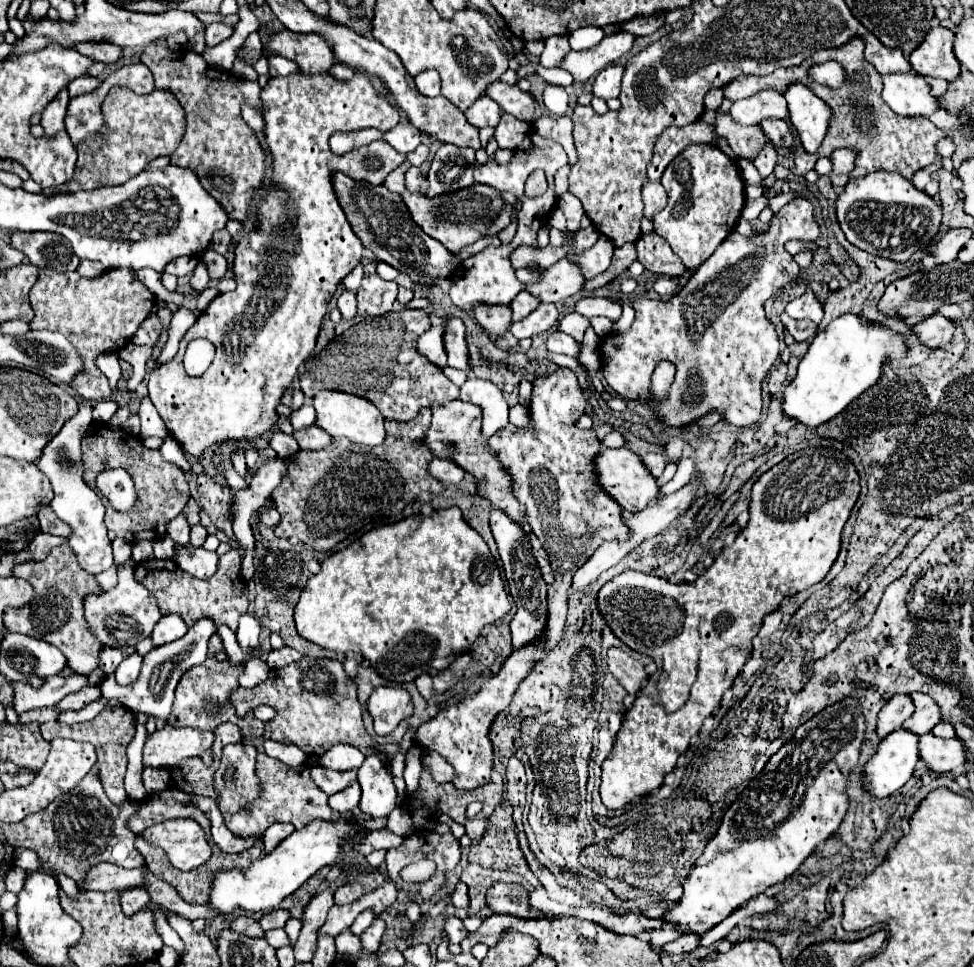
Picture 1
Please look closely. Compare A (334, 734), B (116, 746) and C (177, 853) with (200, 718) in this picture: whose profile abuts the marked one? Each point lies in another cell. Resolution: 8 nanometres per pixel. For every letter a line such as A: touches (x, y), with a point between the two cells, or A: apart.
A: touches (231, 691)
B: apart
C: apart

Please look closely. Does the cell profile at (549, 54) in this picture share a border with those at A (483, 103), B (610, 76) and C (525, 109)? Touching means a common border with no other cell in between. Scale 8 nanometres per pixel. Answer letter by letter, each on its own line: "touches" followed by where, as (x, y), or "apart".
A: apart
B: apart
C: apart

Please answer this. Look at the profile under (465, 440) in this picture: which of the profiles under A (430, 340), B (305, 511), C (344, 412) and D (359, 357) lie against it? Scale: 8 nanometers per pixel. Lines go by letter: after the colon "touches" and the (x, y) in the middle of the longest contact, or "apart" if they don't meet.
A: apart
B: touches (426, 432)
C: apart
D: touches (443, 404)

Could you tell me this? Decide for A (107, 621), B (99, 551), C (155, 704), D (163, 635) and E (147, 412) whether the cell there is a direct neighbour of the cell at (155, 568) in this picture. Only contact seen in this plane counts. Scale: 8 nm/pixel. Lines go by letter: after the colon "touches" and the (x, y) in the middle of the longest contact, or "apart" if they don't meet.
A: touches (147, 590)
B: apart
C: touches (203, 617)
D: touches (179, 616)
E: apart

